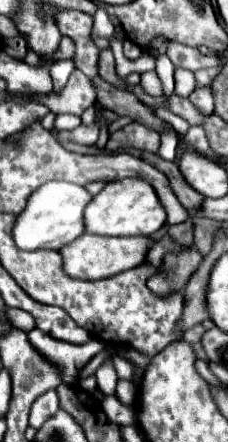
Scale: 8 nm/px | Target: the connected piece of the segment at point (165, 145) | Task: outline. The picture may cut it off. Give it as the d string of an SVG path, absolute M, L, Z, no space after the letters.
M166 128L160 132L160 150L158 154L164 160L174 160L176 158L176 146L178 146L178 134L172 128Z

